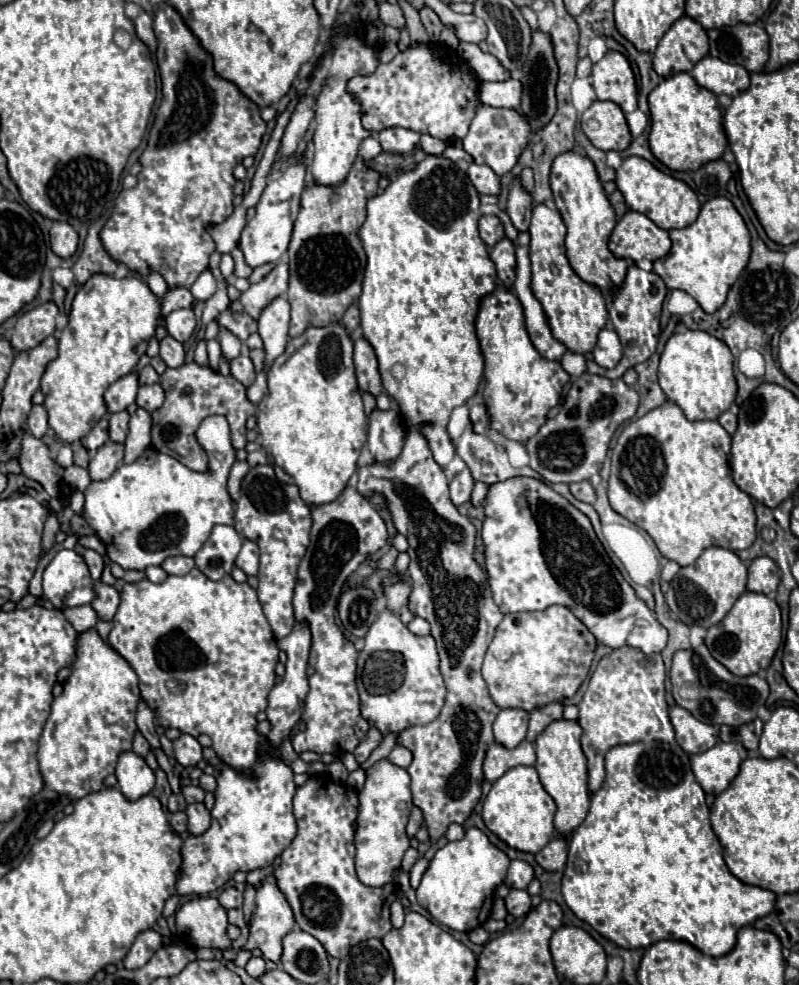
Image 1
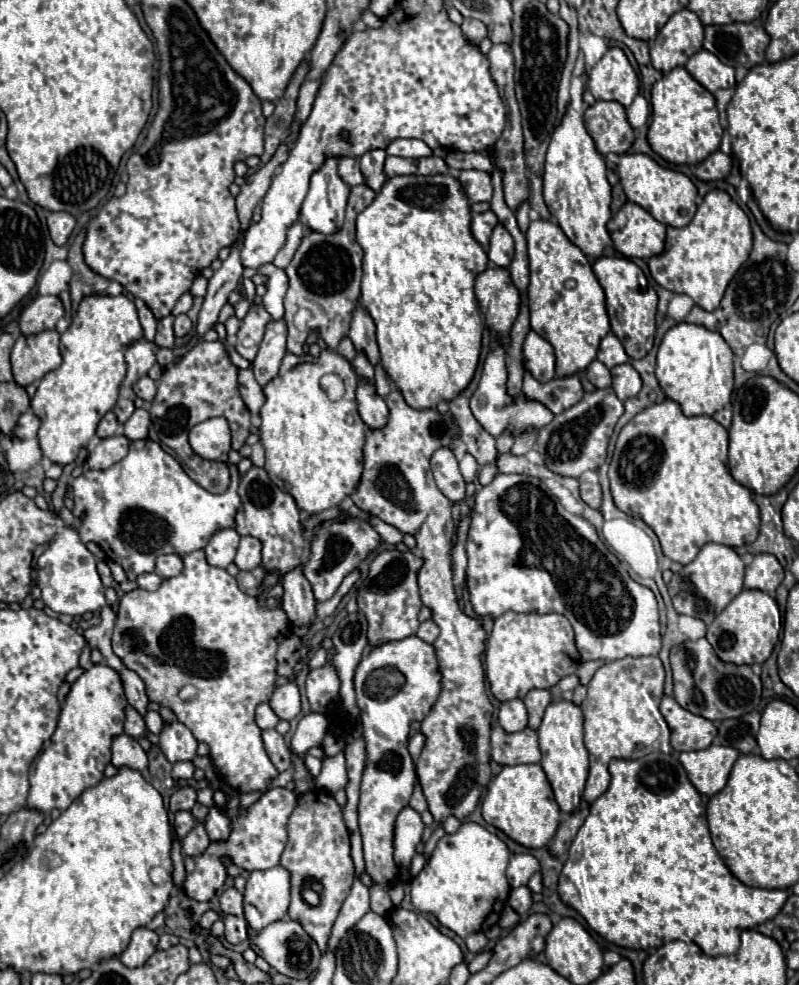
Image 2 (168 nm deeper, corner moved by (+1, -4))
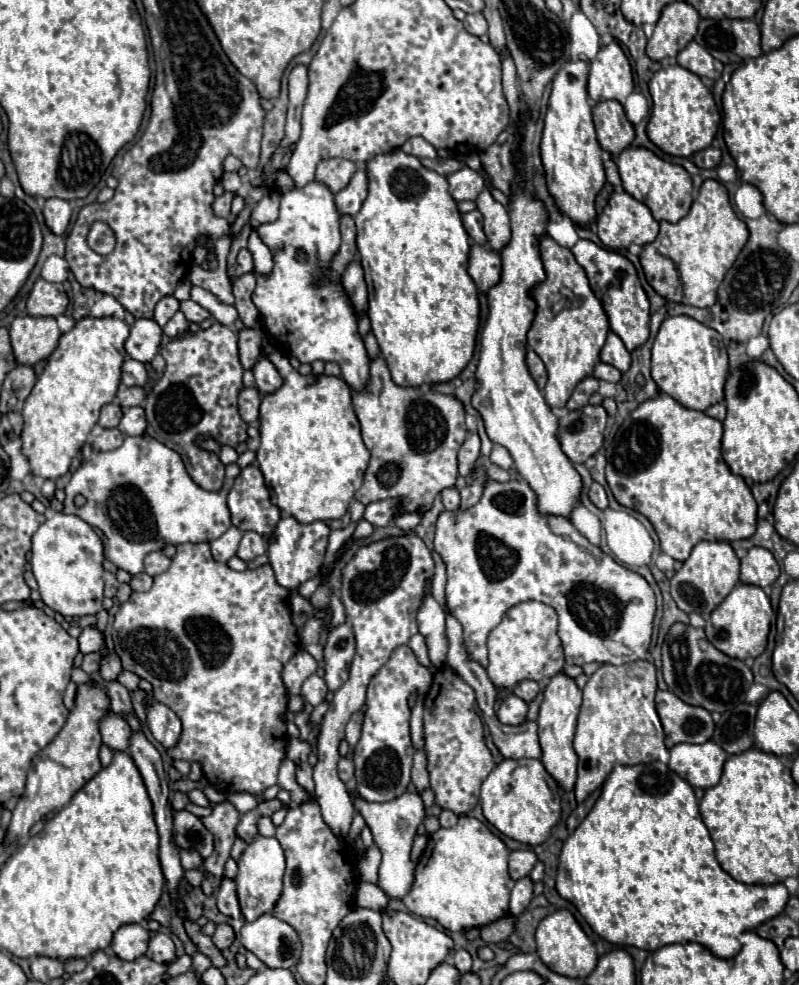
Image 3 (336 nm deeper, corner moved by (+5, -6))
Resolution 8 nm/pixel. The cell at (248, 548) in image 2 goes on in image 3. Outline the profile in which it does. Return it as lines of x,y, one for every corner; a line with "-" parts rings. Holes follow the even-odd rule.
244,532
238,548
238,558
248,562
256,556
262,556
264,552
266,552
266,540
258,532

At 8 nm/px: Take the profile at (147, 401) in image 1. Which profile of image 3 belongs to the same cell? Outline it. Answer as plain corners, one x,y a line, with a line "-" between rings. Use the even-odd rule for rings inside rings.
126,358
122,364
122,384
124,386
144,386
148,380
146,368
142,362

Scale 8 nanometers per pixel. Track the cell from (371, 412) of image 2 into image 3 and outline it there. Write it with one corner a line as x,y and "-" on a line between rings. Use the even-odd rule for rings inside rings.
308,182
304,188
286,190
280,200
280,216
274,222
258,224
256,232
260,240
270,248
274,258
274,268
270,274
256,274
256,288
252,292
252,302
262,314
262,322
266,332
272,336
272,344
276,342
278,350
282,346
286,354
290,352
290,356
296,356
302,364
312,364
314,360
340,364
346,384
354,392
362,390
368,384
370,358
364,348
364,338
358,334
358,318
354,306
340,282
332,282
328,278
318,282
322,278
322,270
330,266
332,256
340,248
340,214
330,190
318,182

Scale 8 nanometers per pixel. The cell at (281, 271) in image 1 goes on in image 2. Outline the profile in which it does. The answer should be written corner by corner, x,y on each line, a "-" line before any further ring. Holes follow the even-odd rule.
256,296
238,334
236,334
236,350
242,358
246,360
254,360
256,352
258,352
258,346
260,346
260,340
264,336
264,326
272,320
272,316
268,314
268,310
264,308
262,304
262,298

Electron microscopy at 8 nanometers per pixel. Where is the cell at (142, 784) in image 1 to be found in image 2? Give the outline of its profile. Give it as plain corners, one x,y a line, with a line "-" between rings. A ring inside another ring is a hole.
122,734
122,736
116,736
112,742
112,764
116,768
128,766
138,772
144,772
148,768
148,756
136,740

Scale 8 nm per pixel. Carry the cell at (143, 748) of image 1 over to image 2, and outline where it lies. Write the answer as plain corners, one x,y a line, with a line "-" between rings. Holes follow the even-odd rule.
126,708
126,722
124,722
126,734
132,736
134,740
140,740
142,736
146,736
146,724
144,718
134,710
134,708

